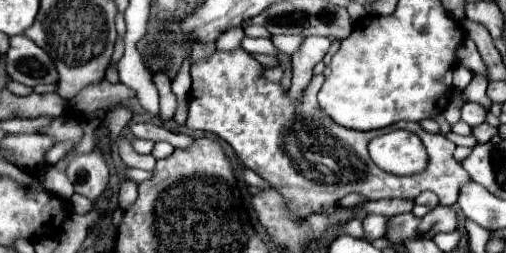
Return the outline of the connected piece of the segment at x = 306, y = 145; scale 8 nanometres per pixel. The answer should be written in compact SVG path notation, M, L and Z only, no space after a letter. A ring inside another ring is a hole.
M243 49L215 51L211 57L193 63L191 69L193 69L191 71L193 73L193 93L191 93L191 103L189 103L187 127L215 133L223 141L227 141L233 147L233 151L237 153L237 157L241 159L241 163L245 167L253 169L257 175L261 175L271 185L271 189L275 189L283 197L285 207L299 221L303 221L305 217L313 215L313 213L319 213L323 207L339 205L339 201L349 193L361 193L361 195L371 197L371 199L415 199L419 193L429 189L429 191L439 195L441 205L453 205L457 201L459 187L469 181L467 171L453 157L453 151L455 151L453 141L449 141L441 133L427 133L425 129L421 129L419 123L399 121L387 129L363 133L363 131L345 129L345 127L337 125L335 121L331 121L327 115L321 113L321 107L317 103L317 91L321 89L321 85L325 81L323 75L313 77L311 85L307 87L307 91L303 95L303 103L293 107L291 101L287 99L285 91L281 89L281 85L271 83L265 77L261 77L265 67ZM395 129L411 131L423 141L427 155L429 155L429 163L427 163L425 171L415 173L415 175L407 175L407 177L399 177L399 175L391 175L391 173L381 171L371 161L369 151L367 151L369 141L377 135L383 135L383 133L389 133Z

